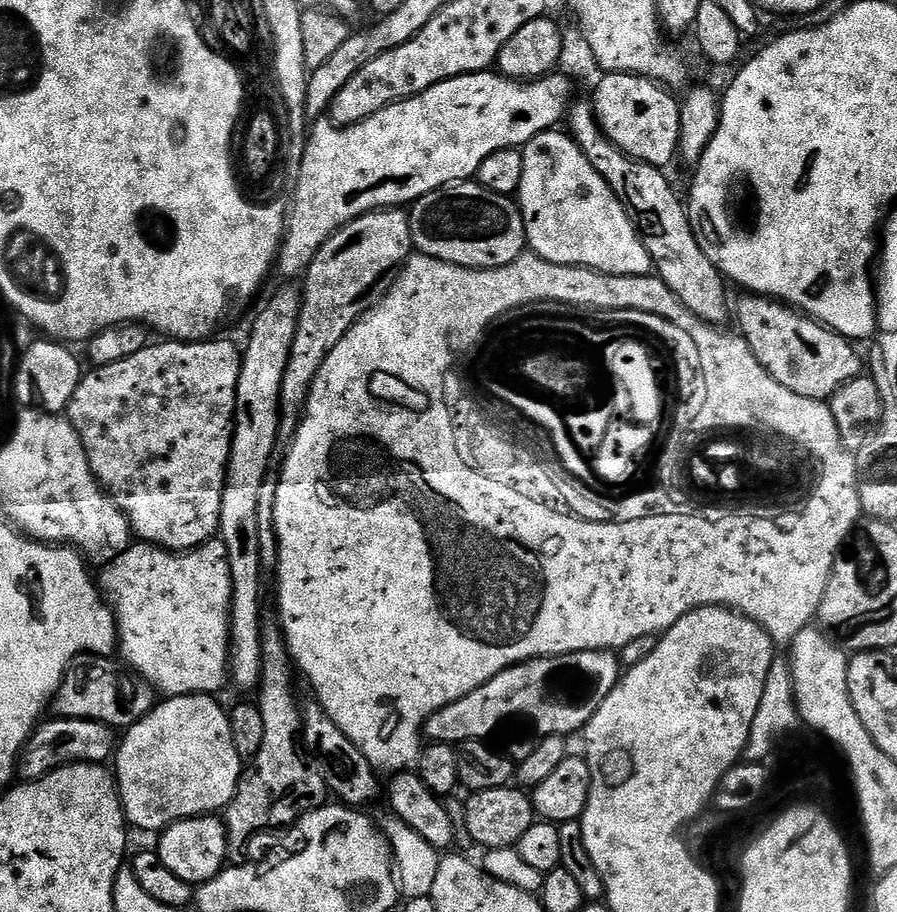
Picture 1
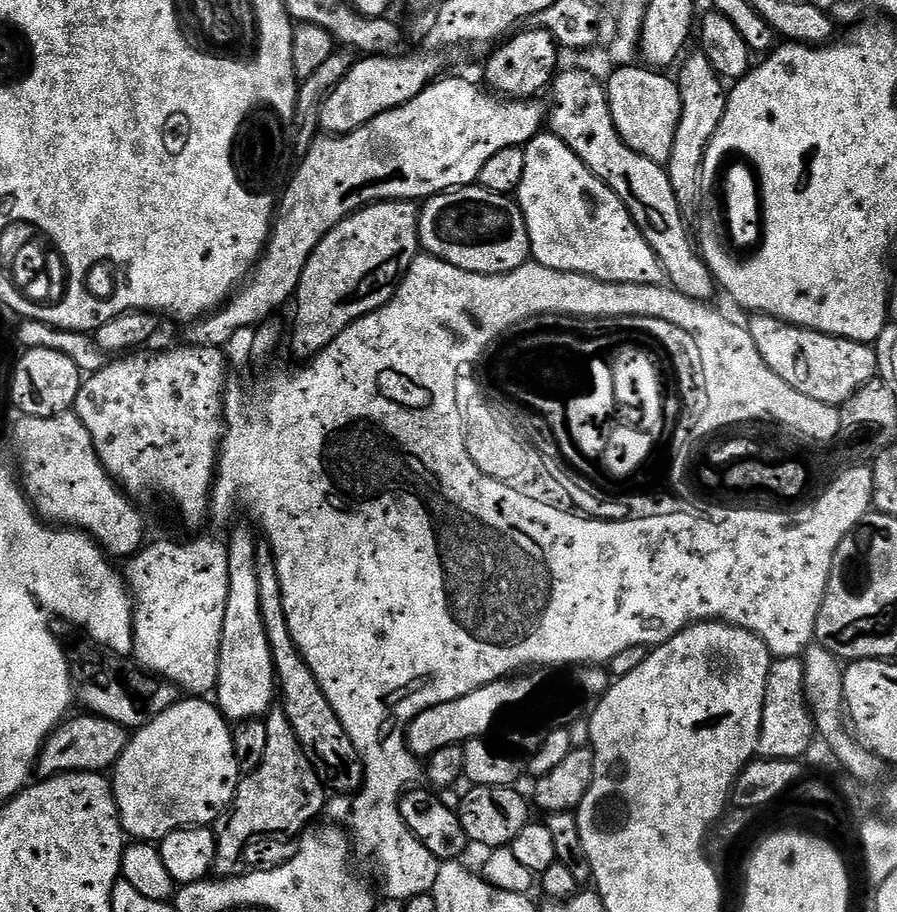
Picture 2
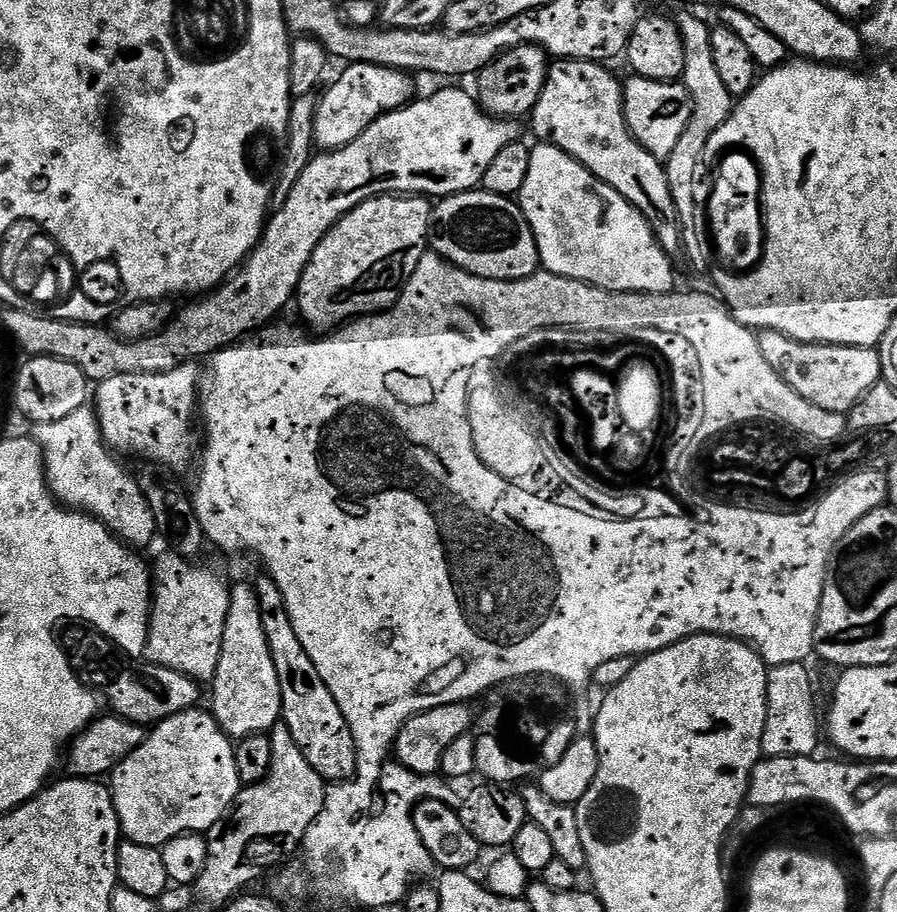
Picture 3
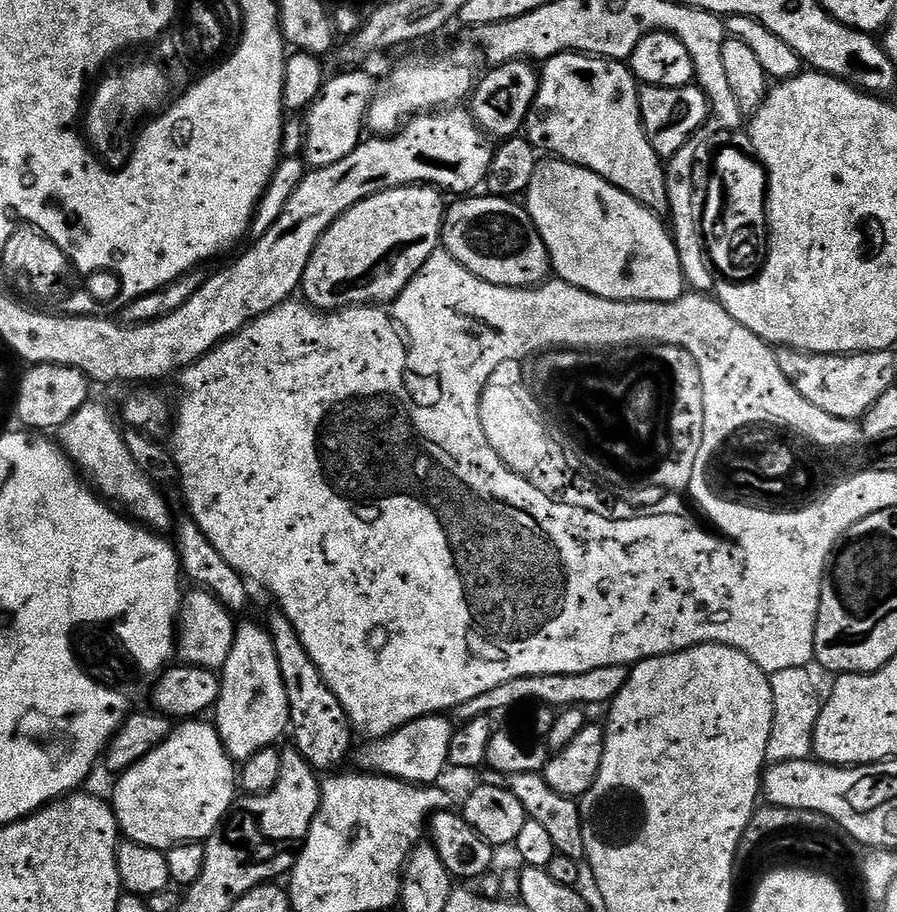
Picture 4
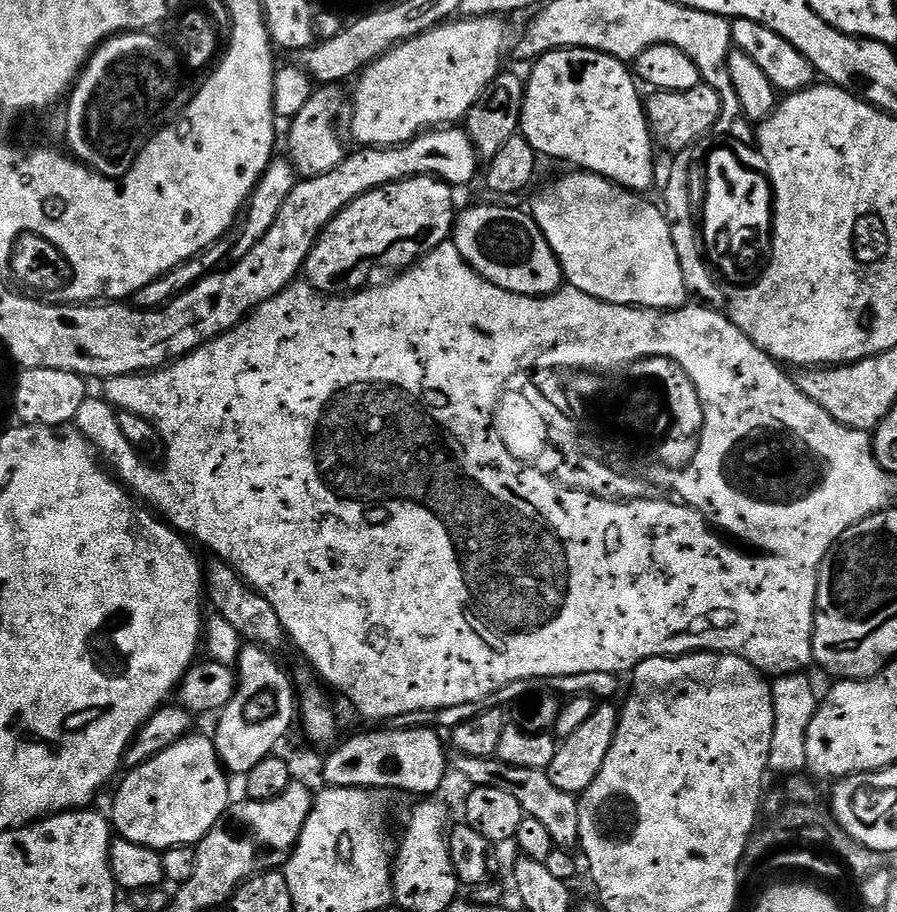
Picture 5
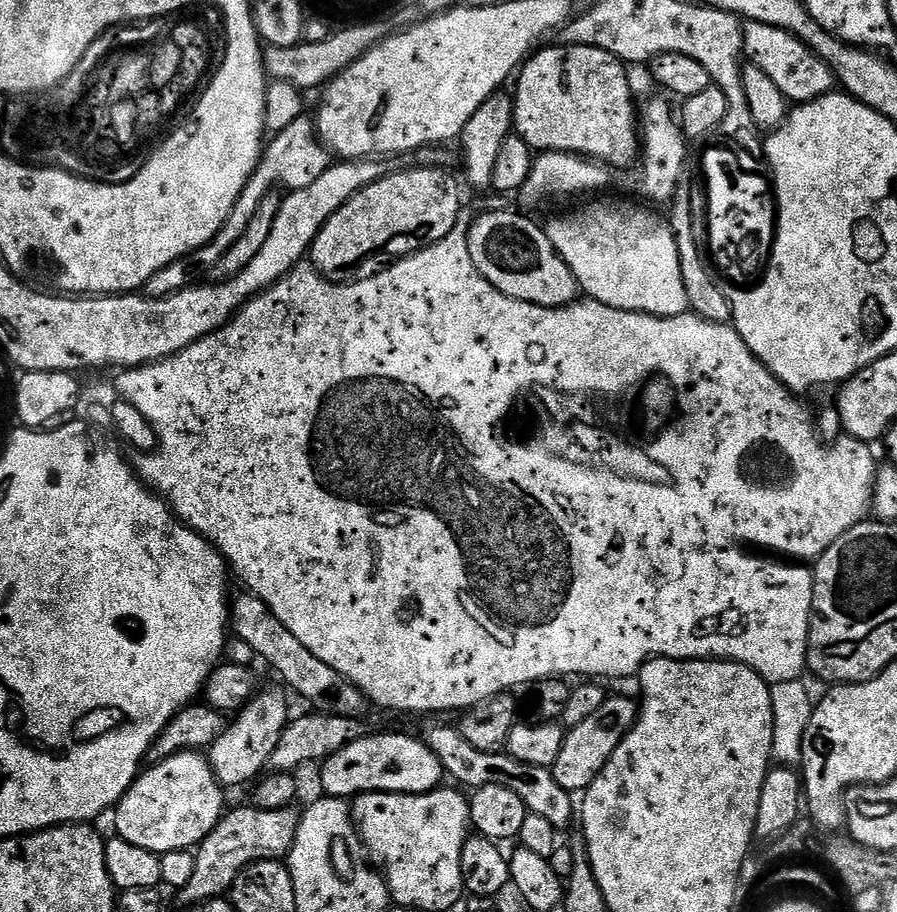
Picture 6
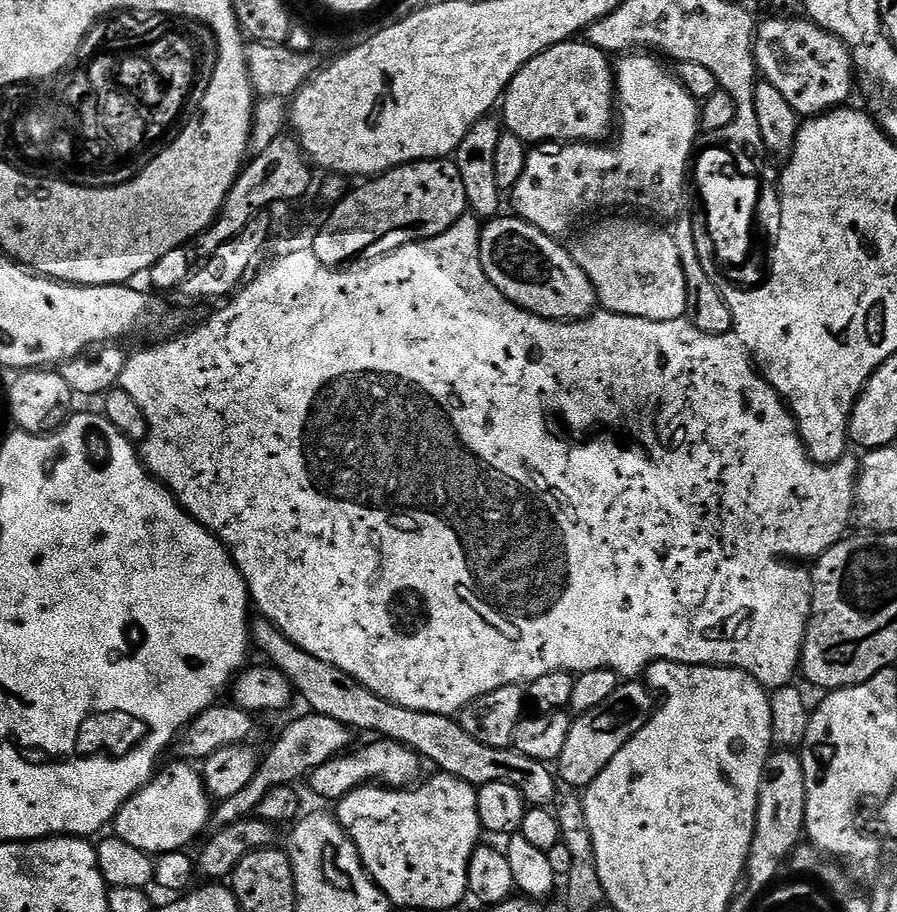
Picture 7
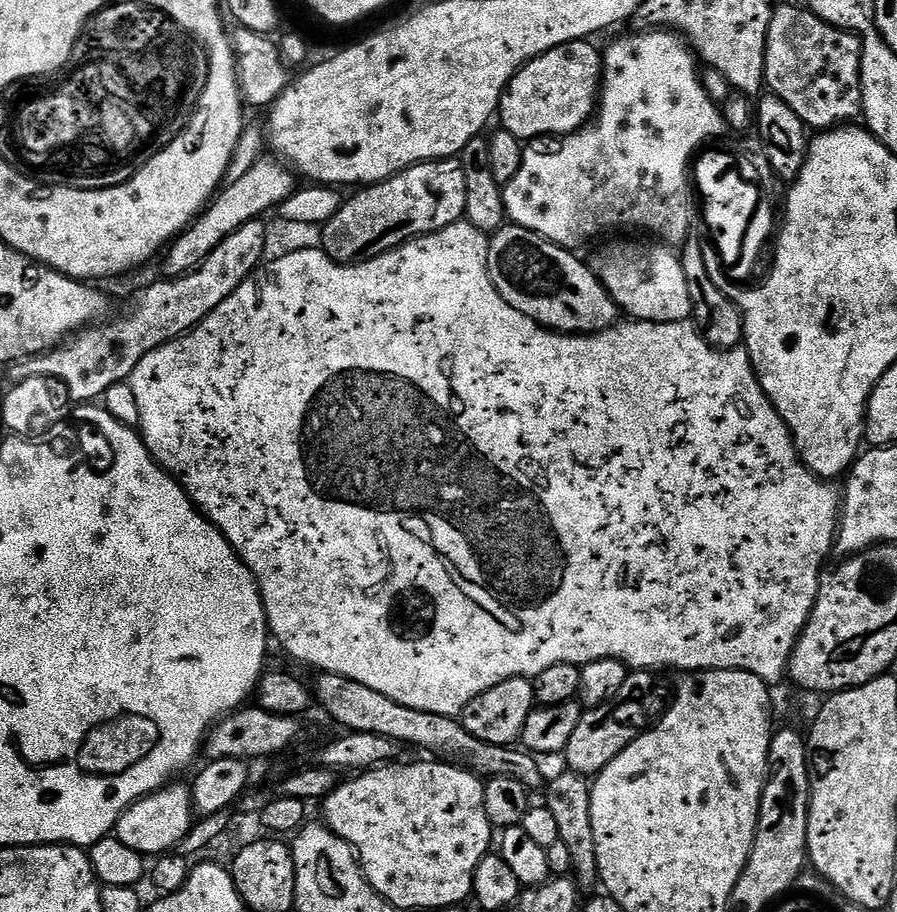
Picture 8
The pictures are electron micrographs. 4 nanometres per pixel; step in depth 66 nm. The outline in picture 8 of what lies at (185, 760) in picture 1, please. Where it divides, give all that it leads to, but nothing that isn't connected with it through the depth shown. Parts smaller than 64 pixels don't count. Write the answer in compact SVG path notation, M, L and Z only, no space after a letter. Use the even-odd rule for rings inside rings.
M169 783L141 800L135 800L118 818L114 829L116 839L126 842L130 850L138 850L148 858L171 853L176 844L182 842L184 835L192 829L194 823L189 785L176 783Z

